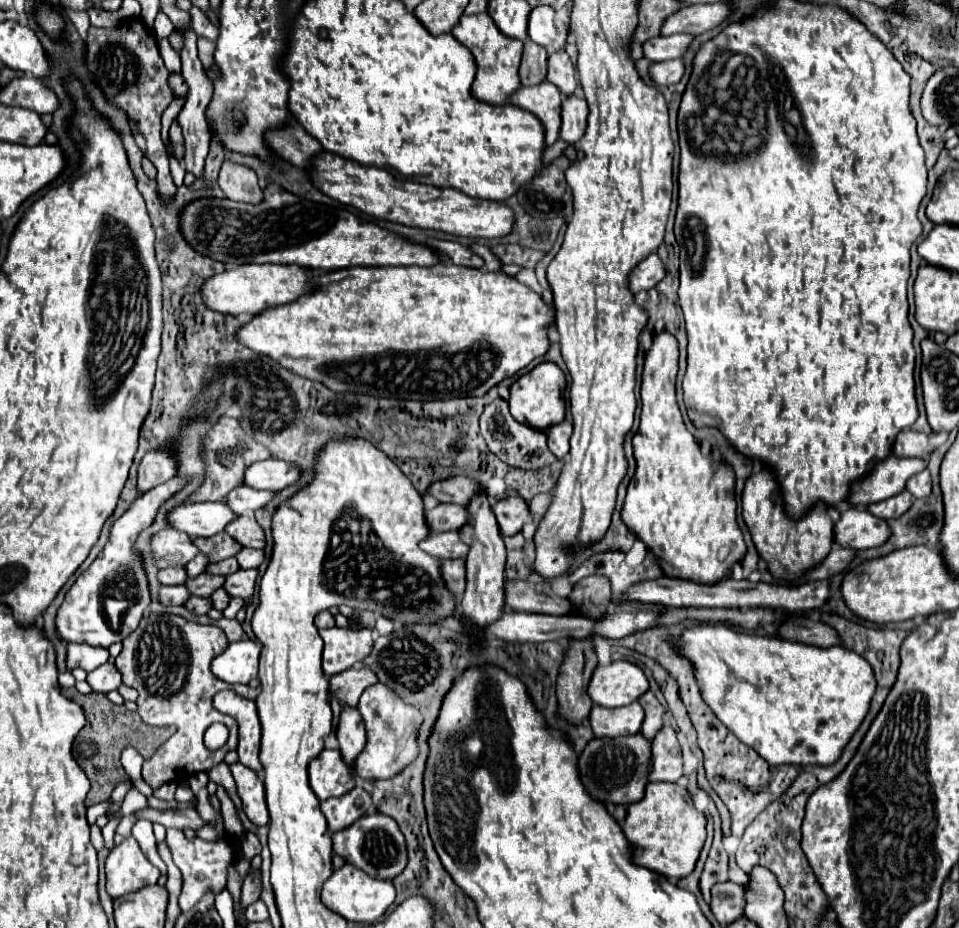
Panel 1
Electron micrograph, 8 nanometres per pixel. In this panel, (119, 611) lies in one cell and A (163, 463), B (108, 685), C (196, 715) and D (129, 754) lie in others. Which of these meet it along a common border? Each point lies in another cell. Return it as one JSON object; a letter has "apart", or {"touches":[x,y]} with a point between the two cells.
{"A":{"touches":[157,484]},"B":"apart","C":{"touches":[135,628]},"D":"apart"}

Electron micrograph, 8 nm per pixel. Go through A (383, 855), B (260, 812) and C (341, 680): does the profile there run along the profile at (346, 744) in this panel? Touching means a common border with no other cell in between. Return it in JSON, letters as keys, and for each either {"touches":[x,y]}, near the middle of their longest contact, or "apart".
{"A":"apart","B":"apart","C":{"touches":[350,706]}}

